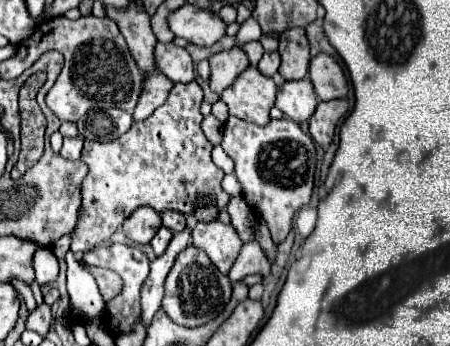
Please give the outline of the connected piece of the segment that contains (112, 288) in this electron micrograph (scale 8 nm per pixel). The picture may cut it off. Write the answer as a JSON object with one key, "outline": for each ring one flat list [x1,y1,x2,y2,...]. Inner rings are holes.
{"outline":[[80,263,80,265,94,275,94,279,98,283,98,289,100,289,100,295,102,295,104,301,110,301,120,293,122,279,114,271,106,271,106,269,100,269,100,267,90,267,86,263]]}

